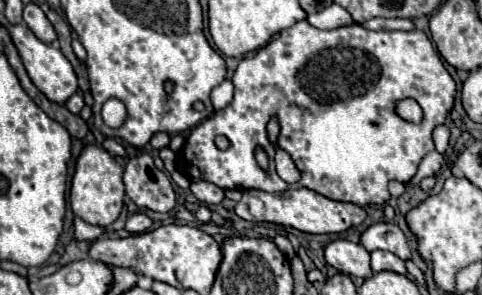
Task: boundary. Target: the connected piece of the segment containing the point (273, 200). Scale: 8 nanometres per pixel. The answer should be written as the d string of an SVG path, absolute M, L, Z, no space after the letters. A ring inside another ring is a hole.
M290 188L290 190L278 192L278 194L270 194L270 192L262 192L262 190L246 190L246 192L242 192L242 200L236 204L236 214L244 220L274 222L274 224L282 224L282 226L292 226L292 228L308 232L308 234L344 232L352 226L362 224L366 218L364 208L360 208L358 204L336 202L336 200L330 200L330 198L326 198L314 190L308 190L308 188ZM250 196L258 196L266 204L266 212L260 218L254 218L248 210L248 198Z

